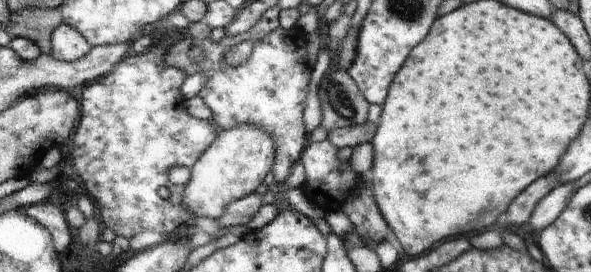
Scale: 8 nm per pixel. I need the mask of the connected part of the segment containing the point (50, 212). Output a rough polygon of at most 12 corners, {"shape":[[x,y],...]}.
{"shape":[[56,205],[16,210],[49,230],[59,251],[72,242],[68,220]]}

